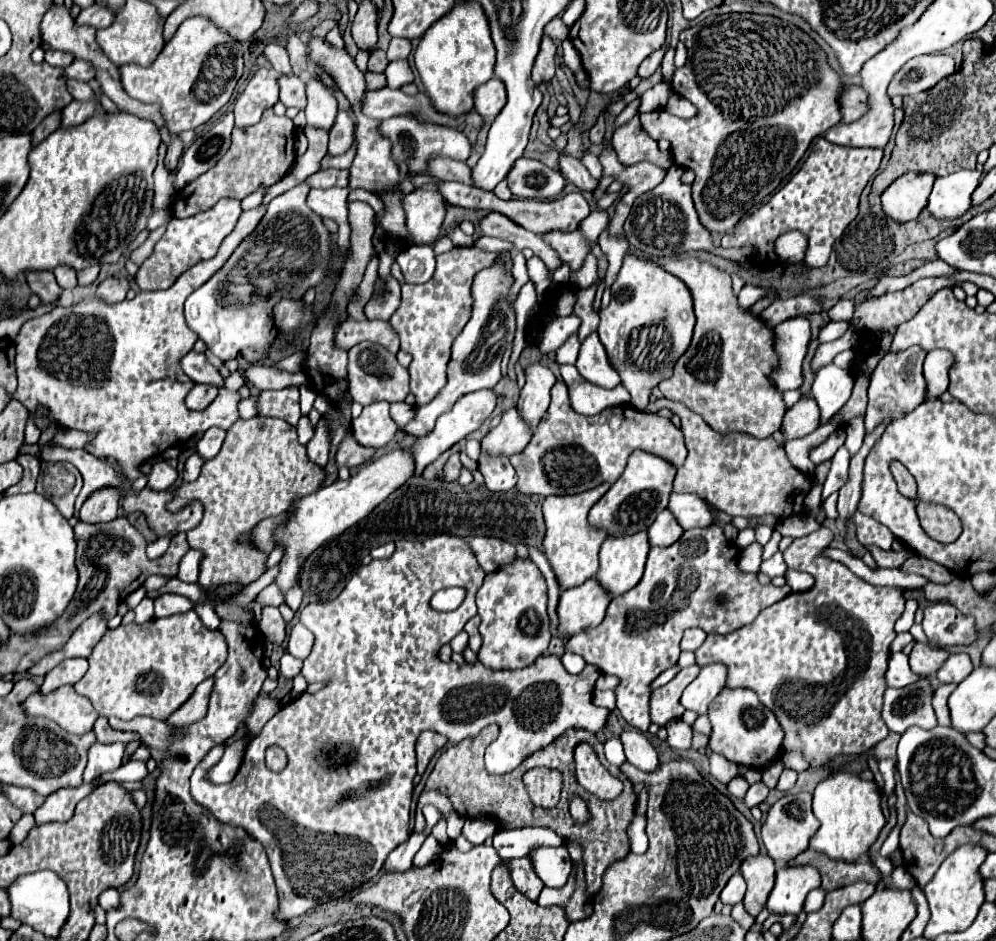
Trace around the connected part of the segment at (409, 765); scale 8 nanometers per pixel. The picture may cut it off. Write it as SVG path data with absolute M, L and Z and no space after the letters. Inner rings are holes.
M433 536L427 540L397 540L395 542L395 552L393 556L389 556L387 560L373 560L367 566L361 566L353 578L347 582L347 586L343 588L343 592L339 594L339 598L335 598L333 602L325 602L325 604L309 604L301 610L301 622L315 634L315 646L313 652L309 654L309 658L303 662L305 666L302 667L301 674L305 674L305 678L309 678L309 682L315 680L329 680L329 684L315 692L315 694L301 694L299 698L291 700L287 706L283 706L283 712L277 712L261 730L261 734L249 744L249 748L245 750L241 768L237 772L237 776L233 778L233 782L223 785L214 785L208 782L206 776L209 768L214 766L225 751L225 744L213 747L201 760L201 764L195 768L193 776L191 776L191 796L193 800L203 806L205 810L209 810L221 824L227 826L235 826L235 828L243 828L245 832L249 832L249 836L253 836L257 842L261 842L265 846L265 852L271 860L271 870L273 870L273 878L277 884L277 894L279 894L279 910L277 910L277 918L287 922L295 916L305 914L307 910L315 908L321 902L333 900L337 896L343 896L345 892L351 892L355 888L359 888L361 884L369 882L371 878L375 878L387 858L387 854L397 848L401 842L405 842L409 838L409 804L411 804L411 790L413 790L413 778L415 778L415 740L423 730L433 730L433 732L441 732L443 736L447 736L452 743L457 744L467 738L467 736L477 736L485 726L489 724L499 724L501 734L497 736L497 753L492 753L492 757L484 757L485 767L491 774L507 774L511 770L515 770L527 756L531 756L533 752L545 748L547 744L551 744L555 738L559 738L565 730L569 728L583 728L583 730L591 730L591 732L603 732L603 726L607 722L609 710L607 708L599 708L593 706L593 684L597 680L597 676L601 672L597 672L599 668L593 668L591 664L587 664L583 668L581 674L571 676L565 672L561 660L557 656L551 654L543 654L541 658L535 660L535 664L527 666L527 668L517 670L491 670L485 668L479 660L475 664L459 664L449 661L441 662L439 660L439 648L447 642L451 642L453 636L457 636L463 626L467 624L467 620L471 620L477 614L477 606L475 606L475 594L481 588L485 578L483 568L477 564L477 558L473 556L473 550L465 544L463 536ZM449 586L459 586L467 592L463 604L453 610L453 612L435 612L429 606L431 596L441 590L441 588L449 588ZM269 746L281 746L287 754L287 766L281 772L271 772L265 768L265 750ZM311 826L337 826L337 832L313 832L311 834ZM331 836L339 836L339 838L357 838L359 842L331 842Z

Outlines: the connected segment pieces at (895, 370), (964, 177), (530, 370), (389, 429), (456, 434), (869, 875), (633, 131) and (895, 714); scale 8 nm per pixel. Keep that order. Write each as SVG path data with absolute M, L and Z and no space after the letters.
M911 346L903 352L889 352L873 370L871 382L869 382L869 404L867 404L867 416L865 416L865 428L871 432L879 422L885 418L895 420L905 414L909 414L913 408L917 408L925 398L927 398L927 388L925 388L925 378L921 374L921 366L925 360L925 350L921 346Z
M959 170L935 180L927 210L935 218L957 218L971 208L971 194L979 184L977 170Z
M531 364L525 368L525 386L521 388L521 398L517 402L519 414L527 420L531 430L537 428L541 416L549 406L549 390L555 384L555 376L549 368L541 364Z
M373 402L365 406L361 416L351 422L351 434L363 446L371 448L387 446L397 434L397 424L389 418L389 404Z
M477 390L477 392L471 392L471 394L461 396L461 400L457 400L457 404L451 408L451 412L439 416L439 420L435 424L435 430L431 434L417 438L417 442L413 446L413 454L415 454L415 476L419 476L421 470L427 464L431 464L433 460L437 460L443 452L450 449L457 442L461 442L470 433L475 432L491 416L491 412L495 410L495 406L497 406L497 394L491 392L491 390Z
M807 848L805 852L801 852L789 864L791 866L797 866L797 864L799 866L803 866L803 864L817 866L821 872L821 878L823 878L821 888L827 892L853 884L853 882L859 882L859 880L873 882L873 884L883 880L883 874L875 866L867 866L867 862L845 864L845 860L829 860L829 856L821 856L821 852L813 852L813 848Z
M633 116L627 124L615 128L613 132L613 148L621 164L637 164L641 160L653 162L661 168L669 168L673 164L669 152L661 152L657 142L641 128L639 116Z
M919 680L907 688L887 688L883 720L891 732L905 732L911 726L933 728L937 724L933 706L931 706L931 686L927 680Z

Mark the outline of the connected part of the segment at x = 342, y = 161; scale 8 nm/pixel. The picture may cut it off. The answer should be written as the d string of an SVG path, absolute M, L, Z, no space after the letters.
M357 142L341 156L325 156L321 162L321 168L349 168L355 154L357 154Z

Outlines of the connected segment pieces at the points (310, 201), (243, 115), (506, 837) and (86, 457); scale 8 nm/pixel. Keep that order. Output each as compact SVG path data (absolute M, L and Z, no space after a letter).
M329 188L329 190L311 190L307 198L307 206L323 216L323 218L333 218L339 224L339 252L349 252L349 222L347 222L347 194L349 188Z
M261 68L251 78L243 94L237 98L233 114L235 114L235 128L249 128L261 120L261 114L271 108L279 100L279 86L277 78L271 70Z
M523 828L523 830L497 830L493 836L493 848L503 860L525 856L533 846L565 846L551 828Z
M45 444L43 446L43 460L55 460L55 462L65 460L65 462L71 462L81 472L85 484L83 484L79 498L76 498L75 511L81 509L87 496L91 496L93 492L97 492L101 488L115 488L117 492L121 492L121 486L125 482L125 478L117 470L113 470L111 464L107 464L105 460L99 460L83 450L51 448L49 444Z

